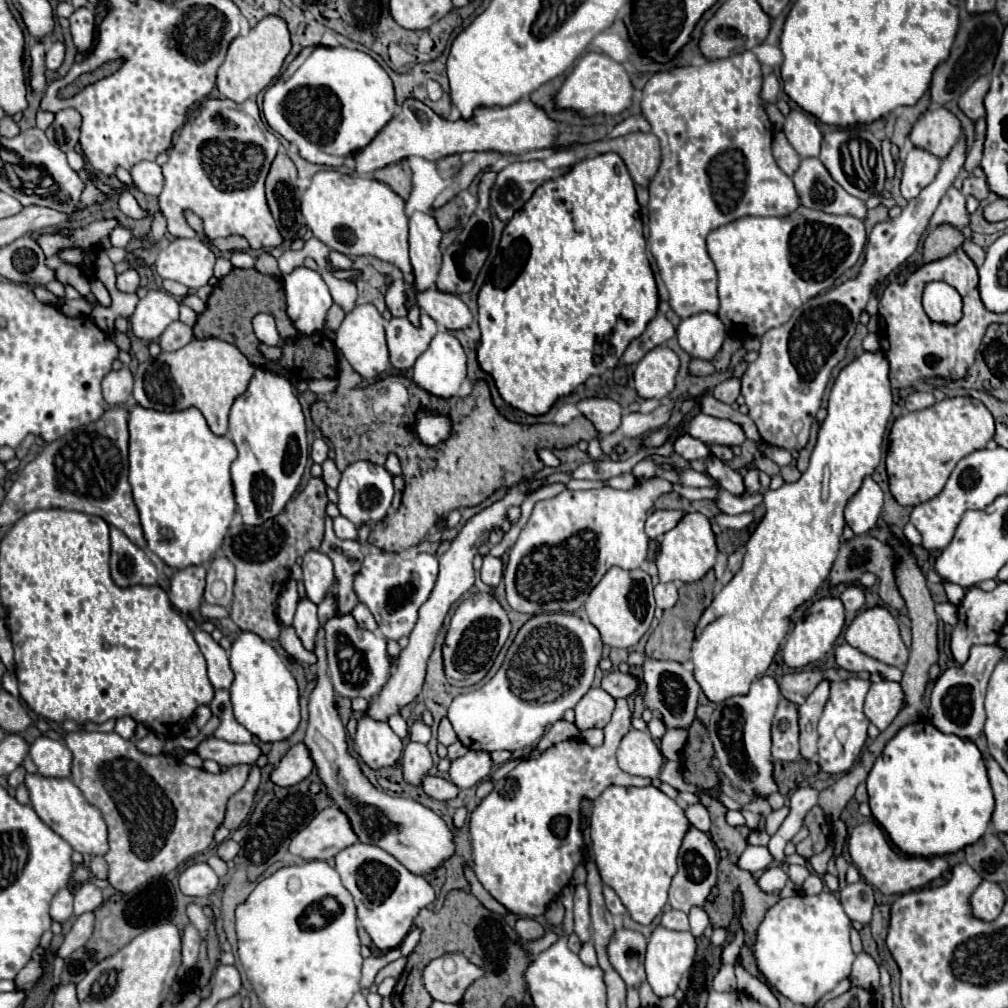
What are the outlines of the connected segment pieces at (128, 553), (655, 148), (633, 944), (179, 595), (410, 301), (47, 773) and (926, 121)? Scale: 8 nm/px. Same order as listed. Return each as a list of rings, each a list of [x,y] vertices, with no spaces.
[[[110,527],[110,573],[118,587],[156,585],[158,573],[144,549],[134,545],[120,529]]]
[[[628,133],[624,137],[592,143],[590,147],[598,153],[618,153],[624,159],[634,183],[642,187],[648,187],[660,165],[660,141],[654,133]]]
[[[616,929],[606,947],[608,961],[616,973],[630,987],[640,987],[646,979],[644,973],[644,955],[646,955],[646,937],[640,931]]]
[[[202,565],[176,571],[168,591],[172,607],[176,607],[180,613],[196,611],[202,603],[204,579],[206,579],[206,569]]]
[[[414,213],[410,217],[410,265],[414,275],[414,285],[408,289],[406,309],[412,325],[420,325],[422,309],[416,303],[416,293],[432,289],[440,271],[442,251],[438,247],[442,239],[442,231],[438,229],[434,217],[430,213]]]
[[[38,737],[30,747],[30,757],[42,777],[70,777],[72,753],[64,743],[50,737]]]
[[[946,107],[928,109],[912,127],[910,141],[934,153],[938,159],[944,159],[948,151],[954,147],[954,143],[962,135],[962,125],[954,113],[950,113]]]

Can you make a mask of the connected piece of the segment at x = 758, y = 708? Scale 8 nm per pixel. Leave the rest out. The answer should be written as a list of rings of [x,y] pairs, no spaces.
[[[768,675],[756,679],[750,687],[750,693],[744,697],[730,697],[724,703],[716,705],[712,719],[710,719],[710,739],[714,745],[714,757],[718,761],[720,771],[724,777],[742,793],[768,797],[770,793],[778,791],[774,781],[774,763],[772,763],[772,741],[770,741],[770,727],[772,717],[776,713],[776,705],[780,699],[780,689],[776,681]]]

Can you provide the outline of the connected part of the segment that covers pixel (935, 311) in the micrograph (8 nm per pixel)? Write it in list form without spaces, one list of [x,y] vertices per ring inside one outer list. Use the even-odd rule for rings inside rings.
[[[932,281],[924,289],[924,311],[932,321],[956,323],[962,317],[962,297],[944,281]]]

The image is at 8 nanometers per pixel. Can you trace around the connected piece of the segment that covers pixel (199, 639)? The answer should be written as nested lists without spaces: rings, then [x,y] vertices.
[[[196,629],[194,631],[194,639],[202,651],[202,655],[206,657],[208,663],[208,679],[212,683],[212,687],[218,689],[228,689],[232,685],[232,669],[230,669],[230,661],[228,661],[228,653],[210,637],[210,633]]]

